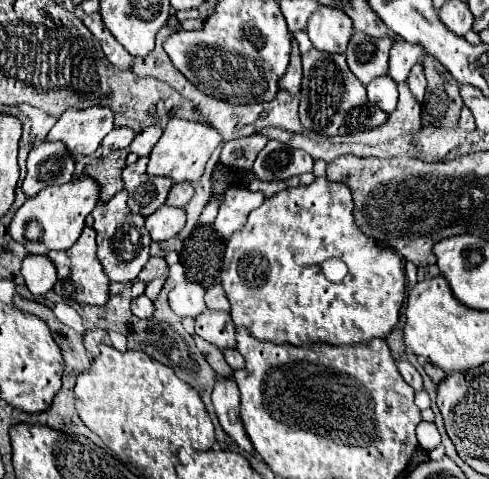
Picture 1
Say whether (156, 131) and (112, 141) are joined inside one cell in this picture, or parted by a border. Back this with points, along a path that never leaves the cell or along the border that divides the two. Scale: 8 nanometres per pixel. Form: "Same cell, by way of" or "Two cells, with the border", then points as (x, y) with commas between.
Two cells, with the border (128, 150), (129, 147), (133, 144), (133, 141), (135, 141), (135, 139), (137, 138), (137, 133)

